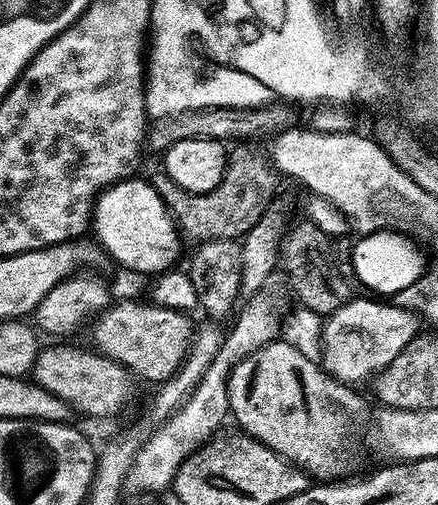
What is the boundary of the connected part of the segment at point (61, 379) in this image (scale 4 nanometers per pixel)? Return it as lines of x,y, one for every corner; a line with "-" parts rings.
71,345
44,348
35,361
34,384
57,395
71,406
76,414
84,413
87,417
111,417
126,407
127,400
131,397
132,378
128,370
116,361
110,361
101,353
87,349
74,349

